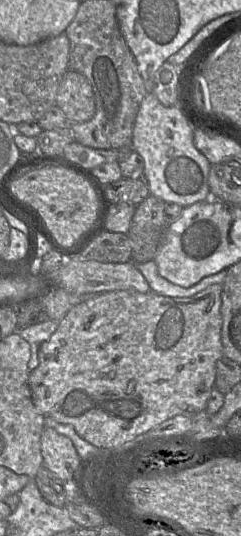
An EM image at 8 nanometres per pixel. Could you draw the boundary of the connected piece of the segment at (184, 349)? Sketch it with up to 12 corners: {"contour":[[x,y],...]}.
{"contour":[[222,284],[102,292],[29,373],[37,412],[116,450],[215,387]]}

